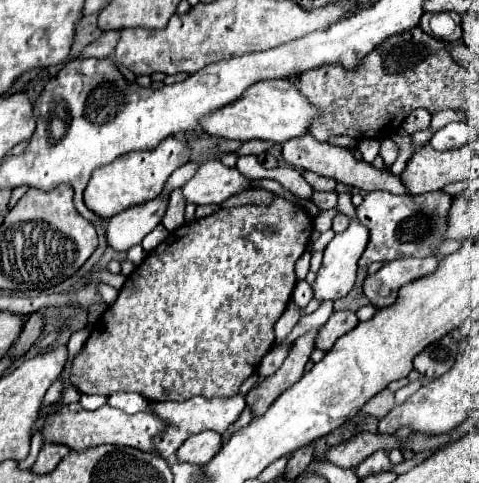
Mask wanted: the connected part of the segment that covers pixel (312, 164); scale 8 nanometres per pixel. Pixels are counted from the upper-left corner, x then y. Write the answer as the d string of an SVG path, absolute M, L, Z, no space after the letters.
M309 133L285 141L285 143L283 143L283 159L285 159L289 165L293 165L293 167L303 167L303 169L313 171L313 173L317 173L317 175L321 175L321 177L335 179L337 183L345 183L345 185L357 187L357 189L361 189L361 191L383 189L383 191L389 191L389 193L393 193L393 195L407 195L407 193L409 193L407 187L403 185L401 177L399 177L399 175L393 175L389 169L375 169L371 163L357 161L349 149L333 147L333 145L329 145L329 143L315 141Z

